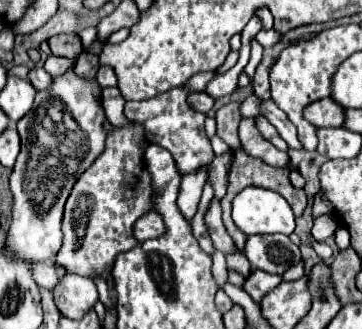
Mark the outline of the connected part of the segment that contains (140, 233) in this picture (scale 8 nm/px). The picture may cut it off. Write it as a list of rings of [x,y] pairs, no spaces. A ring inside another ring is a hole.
[[[149,210],[147,214],[143,214],[135,224],[133,224],[133,236],[139,242],[145,242],[149,238],[157,238],[161,236],[161,232],[165,232],[163,228],[163,218],[155,212]]]

